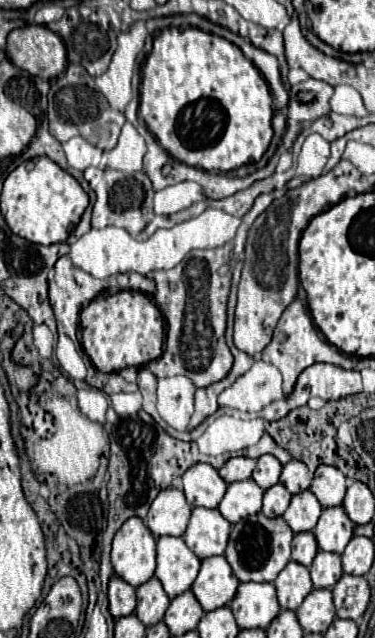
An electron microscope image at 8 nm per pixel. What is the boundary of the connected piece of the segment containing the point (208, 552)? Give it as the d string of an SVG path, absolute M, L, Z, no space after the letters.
M194 508L190 526L182 538L200 560L222 556L226 542L230 540L230 522L226 522L218 510Z

